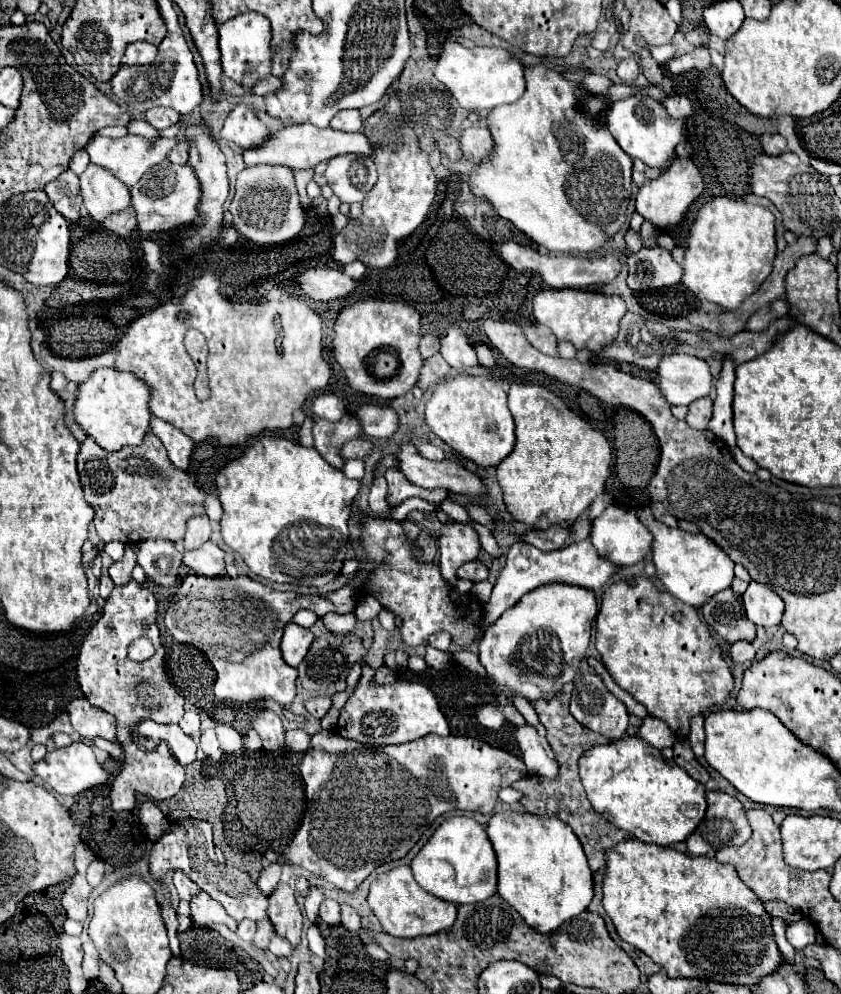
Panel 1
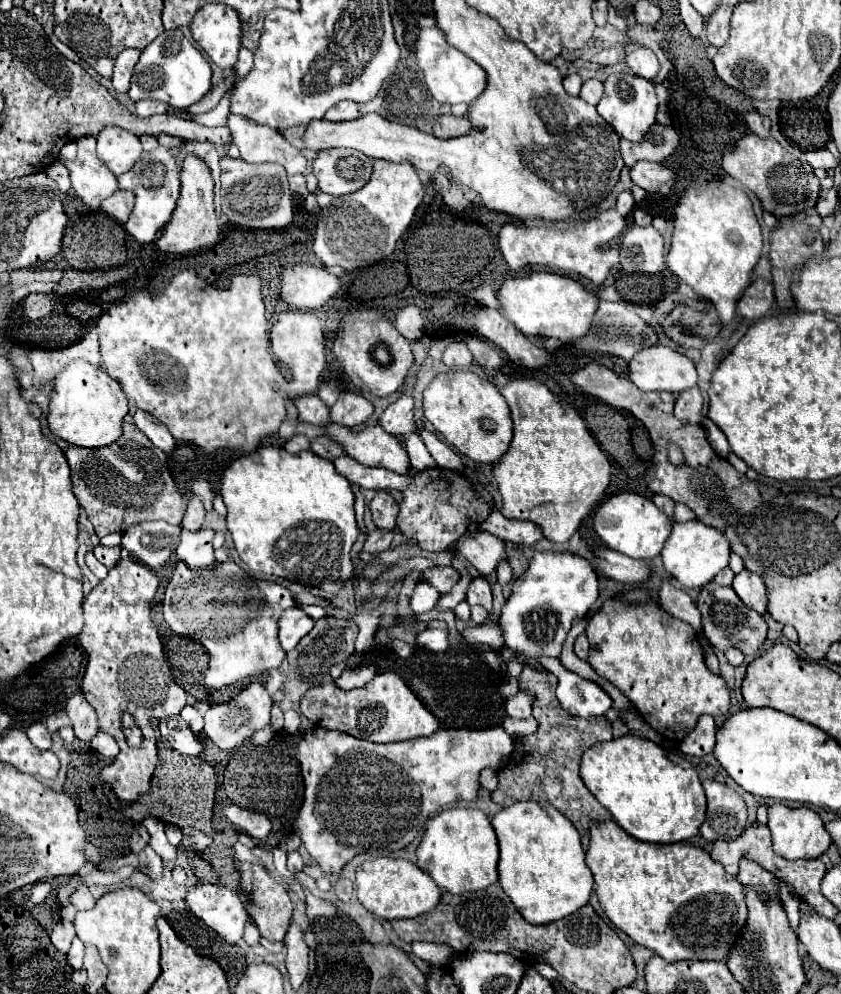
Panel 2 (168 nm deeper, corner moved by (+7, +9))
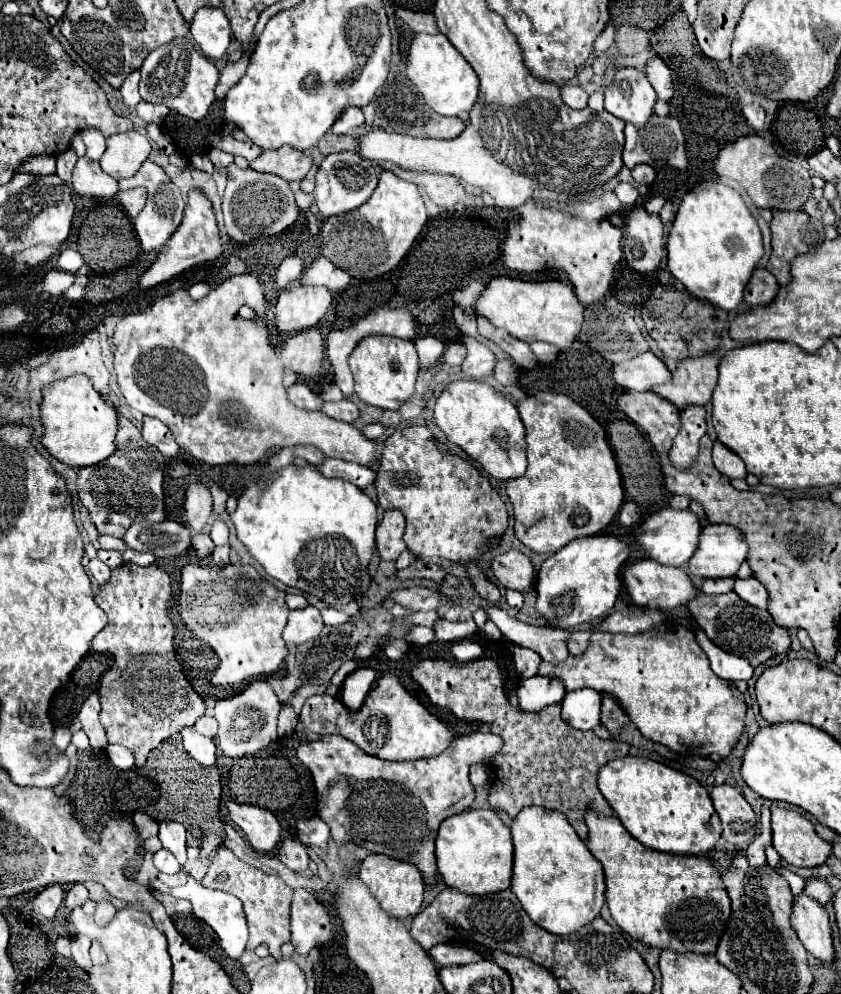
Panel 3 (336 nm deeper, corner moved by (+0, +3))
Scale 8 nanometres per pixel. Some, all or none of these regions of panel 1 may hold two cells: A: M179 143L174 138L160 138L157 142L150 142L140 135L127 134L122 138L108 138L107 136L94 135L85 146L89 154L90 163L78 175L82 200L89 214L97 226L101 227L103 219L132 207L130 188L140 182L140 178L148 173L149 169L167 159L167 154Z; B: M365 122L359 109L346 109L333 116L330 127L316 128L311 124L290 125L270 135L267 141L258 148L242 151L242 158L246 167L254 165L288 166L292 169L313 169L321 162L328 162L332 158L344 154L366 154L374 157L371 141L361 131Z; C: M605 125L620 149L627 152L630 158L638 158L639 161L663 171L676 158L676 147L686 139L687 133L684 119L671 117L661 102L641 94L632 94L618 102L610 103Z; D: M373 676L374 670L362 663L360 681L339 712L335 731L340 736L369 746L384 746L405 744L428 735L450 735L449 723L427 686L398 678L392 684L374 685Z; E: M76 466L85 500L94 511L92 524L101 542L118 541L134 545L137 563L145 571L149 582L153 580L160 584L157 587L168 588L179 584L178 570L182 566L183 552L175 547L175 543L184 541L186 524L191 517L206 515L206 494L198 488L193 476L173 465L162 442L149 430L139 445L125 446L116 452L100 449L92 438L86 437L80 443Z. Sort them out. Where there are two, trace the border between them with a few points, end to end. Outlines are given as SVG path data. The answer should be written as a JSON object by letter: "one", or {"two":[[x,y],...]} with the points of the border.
{"A":{"two":[[90,163],[96,163],[99,166],[105,167],[129,188]]},"B":{"two":[[330,127],[350,132],[360,131]]},"C":"one","D":"one","E":{"two":[[175,542],[170,539],[157,537],[138,541],[134,545]]}}

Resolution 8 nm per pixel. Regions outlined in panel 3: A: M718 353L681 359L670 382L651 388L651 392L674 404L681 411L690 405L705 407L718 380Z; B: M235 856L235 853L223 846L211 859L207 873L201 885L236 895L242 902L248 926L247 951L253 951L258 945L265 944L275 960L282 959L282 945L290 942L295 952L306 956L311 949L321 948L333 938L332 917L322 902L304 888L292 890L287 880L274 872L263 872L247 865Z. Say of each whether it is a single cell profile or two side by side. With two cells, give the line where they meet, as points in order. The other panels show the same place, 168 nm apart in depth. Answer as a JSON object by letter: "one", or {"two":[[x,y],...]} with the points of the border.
{"A":"one","B":{"two":[[293,890],[289,908],[290,941]]}}

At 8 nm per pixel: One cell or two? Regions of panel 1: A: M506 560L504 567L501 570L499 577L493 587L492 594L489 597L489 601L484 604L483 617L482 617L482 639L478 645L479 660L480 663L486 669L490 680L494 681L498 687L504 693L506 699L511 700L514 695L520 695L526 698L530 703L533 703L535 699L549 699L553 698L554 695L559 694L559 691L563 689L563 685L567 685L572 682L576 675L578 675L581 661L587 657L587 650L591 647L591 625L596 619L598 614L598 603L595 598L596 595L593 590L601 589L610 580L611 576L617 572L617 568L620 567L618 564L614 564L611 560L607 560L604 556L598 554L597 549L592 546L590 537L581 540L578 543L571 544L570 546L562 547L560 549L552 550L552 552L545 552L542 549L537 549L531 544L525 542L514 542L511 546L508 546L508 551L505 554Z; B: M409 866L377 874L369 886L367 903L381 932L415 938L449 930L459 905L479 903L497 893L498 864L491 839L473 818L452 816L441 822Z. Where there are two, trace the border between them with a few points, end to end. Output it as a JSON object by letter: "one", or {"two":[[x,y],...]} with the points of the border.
{"A":{"two":[[592,591],[582,585],[563,581],[552,581],[540,585],[525,593],[483,632]]},"B":{"two":[[411,867],[414,878],[425,889],[441,899],[451,901],[457,907]]}}

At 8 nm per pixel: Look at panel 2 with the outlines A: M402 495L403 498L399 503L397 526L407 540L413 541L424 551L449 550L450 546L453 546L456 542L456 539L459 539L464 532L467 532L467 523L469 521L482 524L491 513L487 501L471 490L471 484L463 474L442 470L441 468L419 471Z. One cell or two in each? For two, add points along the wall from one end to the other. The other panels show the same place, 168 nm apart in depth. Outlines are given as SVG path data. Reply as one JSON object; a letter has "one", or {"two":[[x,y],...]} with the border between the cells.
{"A":"one"}

